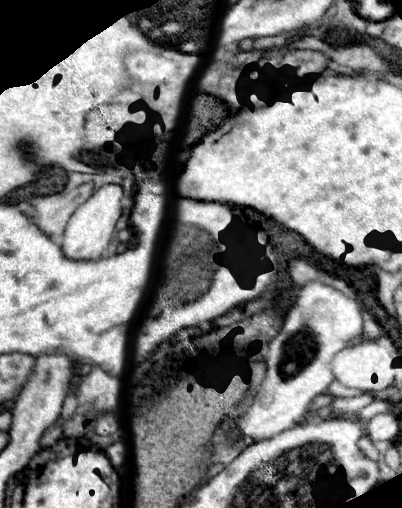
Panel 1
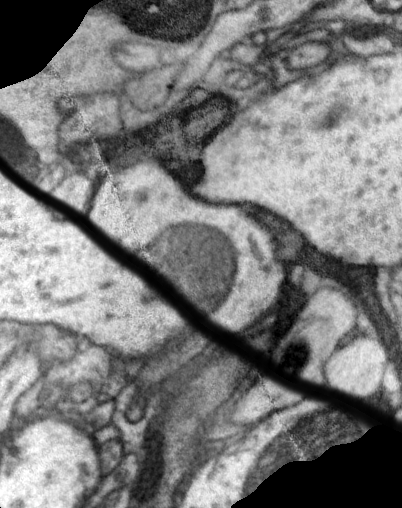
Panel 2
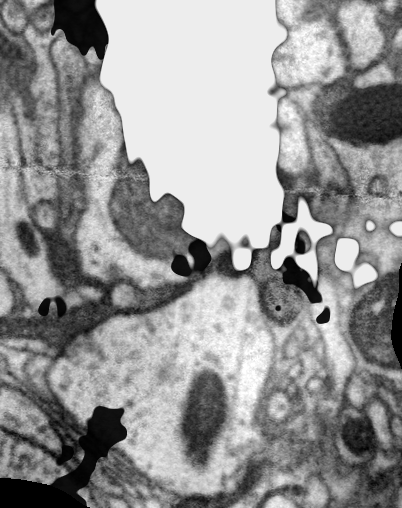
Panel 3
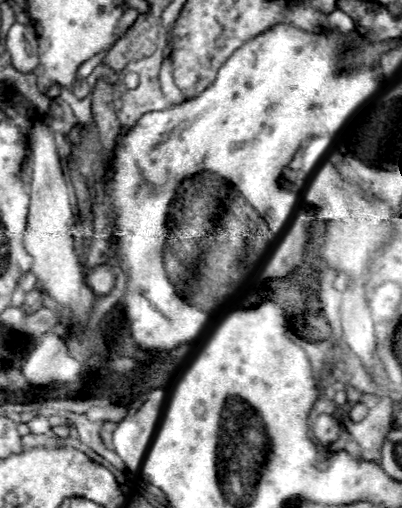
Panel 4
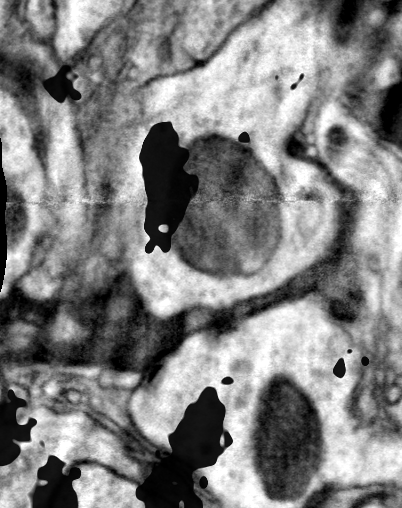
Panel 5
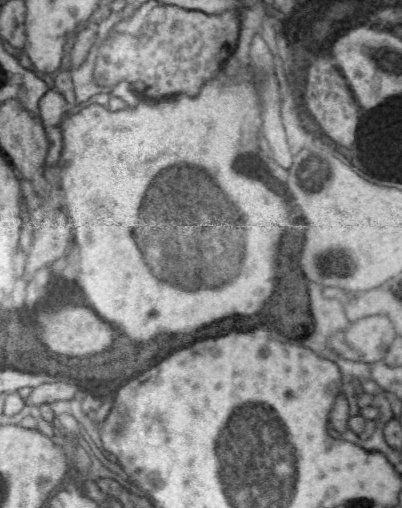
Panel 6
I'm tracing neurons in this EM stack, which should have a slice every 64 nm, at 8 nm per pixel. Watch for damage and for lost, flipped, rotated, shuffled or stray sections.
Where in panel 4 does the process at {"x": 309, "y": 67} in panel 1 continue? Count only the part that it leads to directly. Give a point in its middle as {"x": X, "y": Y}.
{"x": 327, "y": 429}

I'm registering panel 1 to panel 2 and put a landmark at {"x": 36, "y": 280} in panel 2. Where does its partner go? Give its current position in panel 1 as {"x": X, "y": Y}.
{"x": 45, "y": 317}

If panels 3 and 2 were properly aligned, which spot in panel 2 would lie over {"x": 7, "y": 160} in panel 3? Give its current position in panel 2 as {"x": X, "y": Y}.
{"x": 257, "y": 390}

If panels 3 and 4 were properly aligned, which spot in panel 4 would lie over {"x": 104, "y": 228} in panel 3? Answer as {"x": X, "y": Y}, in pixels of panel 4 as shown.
{"x": 164, "y": 290}

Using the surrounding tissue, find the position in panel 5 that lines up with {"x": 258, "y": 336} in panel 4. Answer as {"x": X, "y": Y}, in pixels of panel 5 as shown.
{"x": 306, "y": 323}

